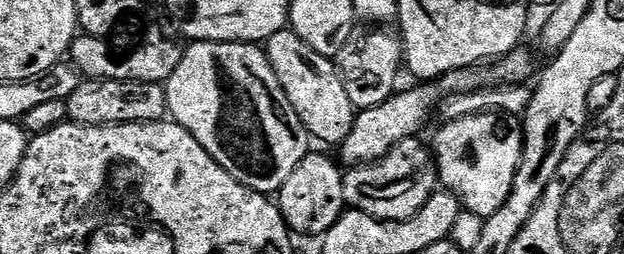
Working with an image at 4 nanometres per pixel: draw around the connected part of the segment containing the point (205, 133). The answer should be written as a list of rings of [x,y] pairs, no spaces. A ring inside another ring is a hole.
[[[190,41],[188,45],[184,47],[179,68],[164,83],[172,121],[187,128],[239,184],[266,196],[276,195],[287,184],[287,176],[311,153],[311,139],[291,100],[287,100],[287,92],[283,92],[283,84],[279,84],[279,76],[275,76],[264,49],[251,42]]]

